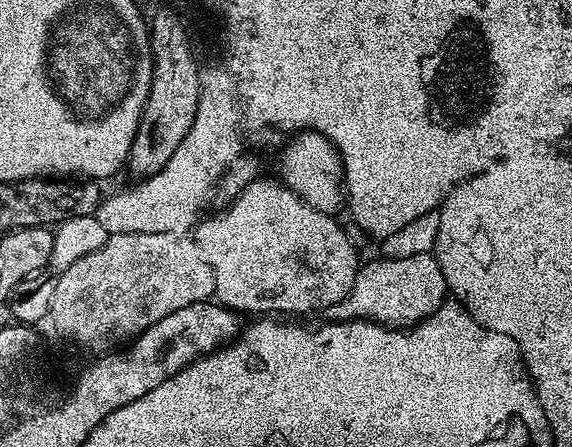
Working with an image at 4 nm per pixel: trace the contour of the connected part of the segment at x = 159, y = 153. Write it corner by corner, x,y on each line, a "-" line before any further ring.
163,41
157,46
157,80
151,81
151,91
145,104
145,110
141,116
141,122
137,128
135,139
131,143
127,169
134,173
134,178
144,179
155,175
163,169
171,155
175,155
179,143
183,143
195,122
195,115
199,107
200,91
203,88
203,78
199,72
198,59
190,58
190,48
185,48
178,41

